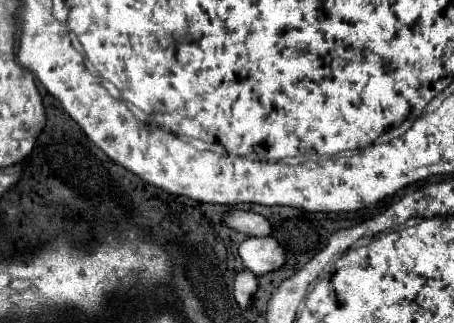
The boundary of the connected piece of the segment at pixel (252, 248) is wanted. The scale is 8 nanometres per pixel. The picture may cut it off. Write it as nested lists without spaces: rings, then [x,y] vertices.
[[[252,236],[252,238],[246,238],[240,244],[238,252],[242,256],[244,266],[248,270],[252,270],[256,276],[274,272],[274,270],[278,270],[286,262],[282,246],[272,236],[262,236],[262,238]]]

